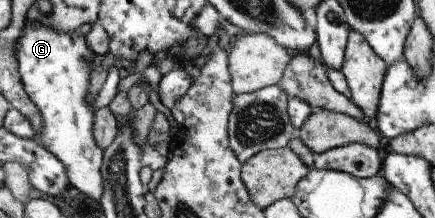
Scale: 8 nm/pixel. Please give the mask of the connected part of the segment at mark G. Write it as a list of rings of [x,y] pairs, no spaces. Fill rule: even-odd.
[[[26,26],[16,44],[18,50],[18,71],[25,92],[37,105],[42,116],[42,133],[38,141],[63,164],[71,186],[89,198],[100,202],[104,193],[104,182],[101,174],[103,151],[97,146],[93,136],[94,112],[88,105],[89,77],[92,73],[94,52],[89,50],[86,40],[77,32],[60,33],[47,26]]]

